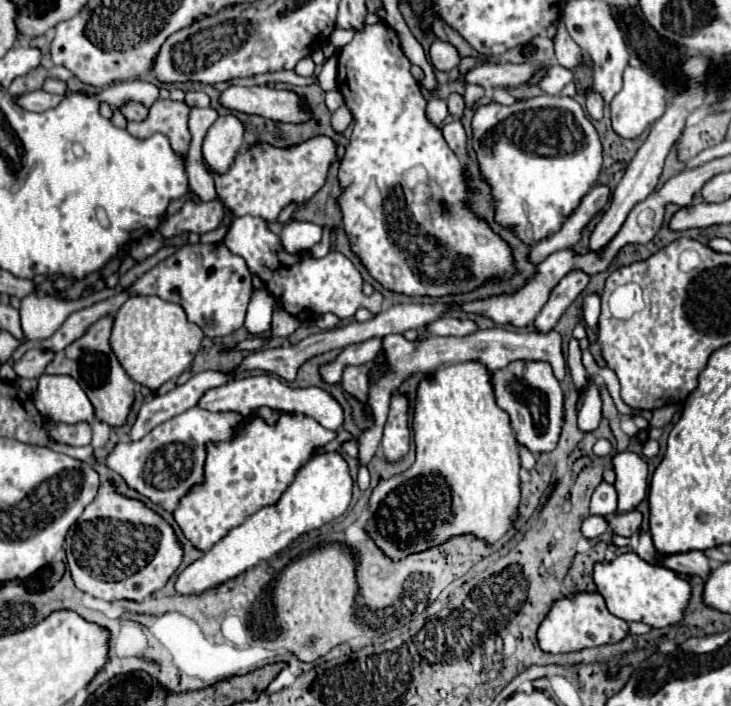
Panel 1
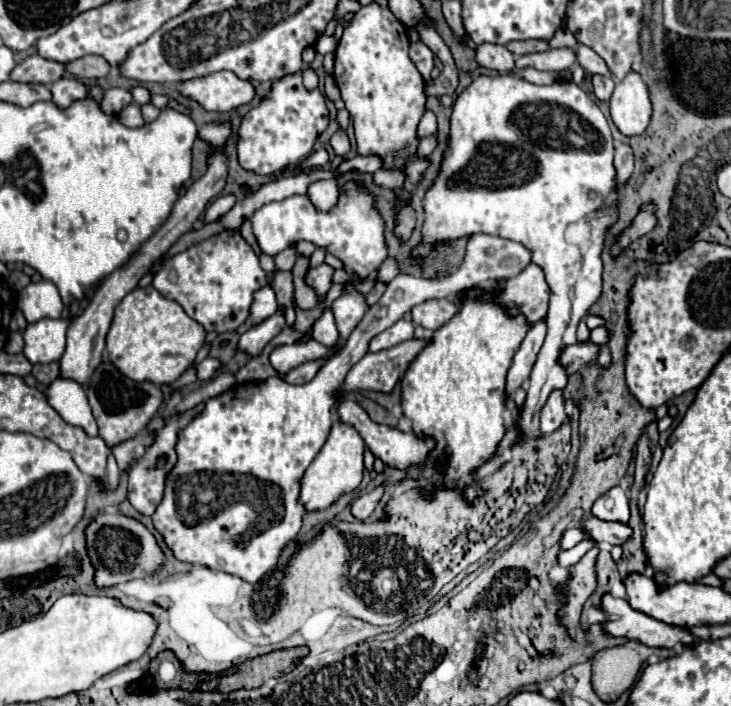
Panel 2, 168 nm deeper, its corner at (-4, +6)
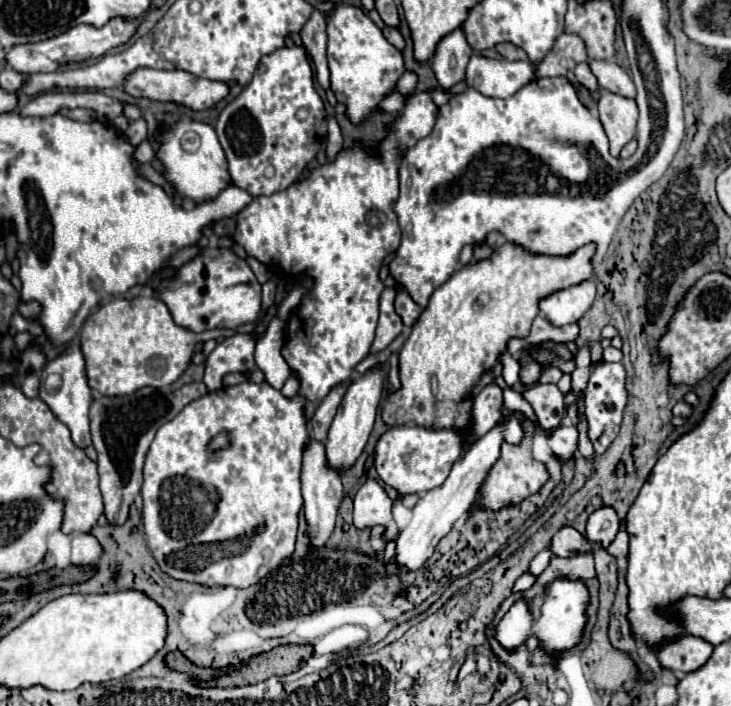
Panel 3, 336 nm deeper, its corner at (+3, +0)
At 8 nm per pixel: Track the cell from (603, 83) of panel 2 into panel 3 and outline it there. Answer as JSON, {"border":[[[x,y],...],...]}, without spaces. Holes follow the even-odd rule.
{"border":[[[579,63],[573,73],[575,73],[575,79],[577,79],[583,87],[587,87],[589,91],[595,91],[595,89],[597,89],[597,77],[591,73],[589,63]]]}

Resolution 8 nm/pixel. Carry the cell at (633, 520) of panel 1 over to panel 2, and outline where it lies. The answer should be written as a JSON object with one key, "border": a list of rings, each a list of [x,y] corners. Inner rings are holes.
{"border":[[[590,517],[588,521],[584,521],[584,529],[588,531],[588,537],[606,541],[610,545],[624,545],[624,541],[632,535],[632,527],[628,523],[602,521],[598,517]]]}

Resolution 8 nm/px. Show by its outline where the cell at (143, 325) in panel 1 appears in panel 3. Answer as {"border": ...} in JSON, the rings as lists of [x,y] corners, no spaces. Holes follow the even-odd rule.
{"border":[[[157,297],[113,299],[101,305],[81,327],[79,345],[85,357],[85,375],[91,389],[105,397],[131,395],[143,387],[163,387],[179,379],[189,367],[191,355],[207,339],[217,339],[217,331],[193,333],[179,327],[167,305]]]}

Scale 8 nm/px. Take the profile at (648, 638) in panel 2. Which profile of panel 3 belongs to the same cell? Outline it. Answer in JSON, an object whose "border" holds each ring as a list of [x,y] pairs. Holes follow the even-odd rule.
{"border":[[[681,635],[657,651],[657,659],[673,673],[691,673],[701,669],[713,653],[713,645],[693,635]]]}

